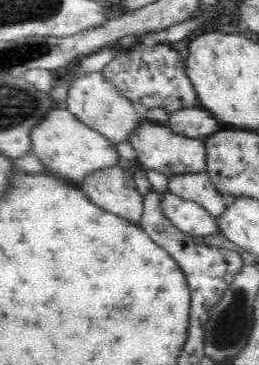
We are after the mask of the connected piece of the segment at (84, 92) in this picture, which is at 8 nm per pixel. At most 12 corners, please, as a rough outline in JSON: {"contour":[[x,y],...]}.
{"contour":[[103,77],[73,81],[68,110],[111,144],[140,120],[131,102]]}

